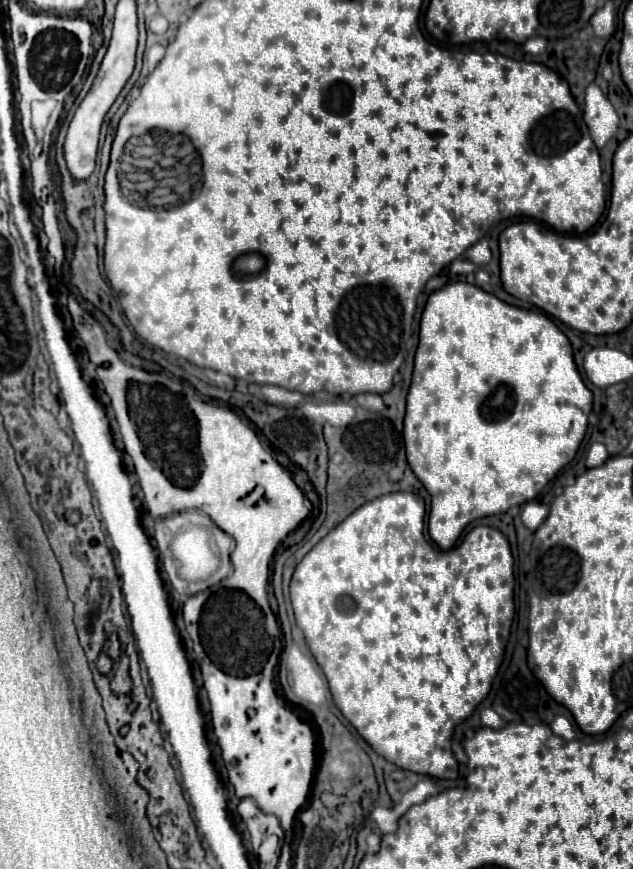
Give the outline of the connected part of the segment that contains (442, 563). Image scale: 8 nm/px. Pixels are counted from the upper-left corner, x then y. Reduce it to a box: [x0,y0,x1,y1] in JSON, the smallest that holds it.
[290,492,514,780]

